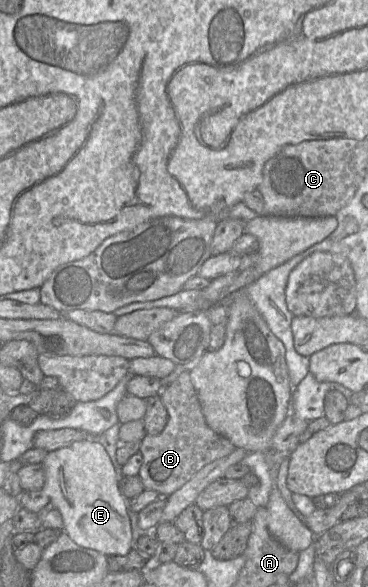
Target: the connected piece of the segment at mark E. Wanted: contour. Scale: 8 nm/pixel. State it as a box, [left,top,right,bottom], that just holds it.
[41,440,134,556]

